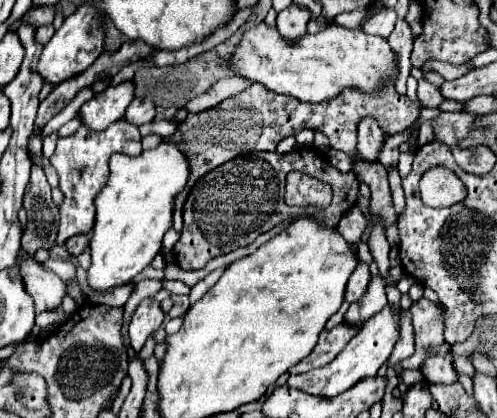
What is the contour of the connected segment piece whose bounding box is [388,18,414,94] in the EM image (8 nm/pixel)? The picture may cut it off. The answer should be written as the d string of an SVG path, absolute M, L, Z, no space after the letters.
M398 18L394 32L388 36L388 42L396 54L400 54L400 78L396 80L396 92L406 94L406 78L410 76L412 64L410 64L410 52L412 52L412 28L404 18Z

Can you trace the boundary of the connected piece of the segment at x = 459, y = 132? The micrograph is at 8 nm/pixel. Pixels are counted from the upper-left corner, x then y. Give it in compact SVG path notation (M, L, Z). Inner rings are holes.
M442 112L432 120L436 140L456 148L458 142L472 132L472 126L476 126L476 118L480 116L472 112Z

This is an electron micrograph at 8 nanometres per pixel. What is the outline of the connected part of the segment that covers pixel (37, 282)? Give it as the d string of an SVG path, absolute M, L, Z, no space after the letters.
M24 260L20 264L20 272L28 292L34 298L36 314L56 310L68 296L66 284L54 272L44 270L36 260Z

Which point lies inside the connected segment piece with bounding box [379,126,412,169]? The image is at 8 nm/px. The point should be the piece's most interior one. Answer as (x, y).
(389, 155)

